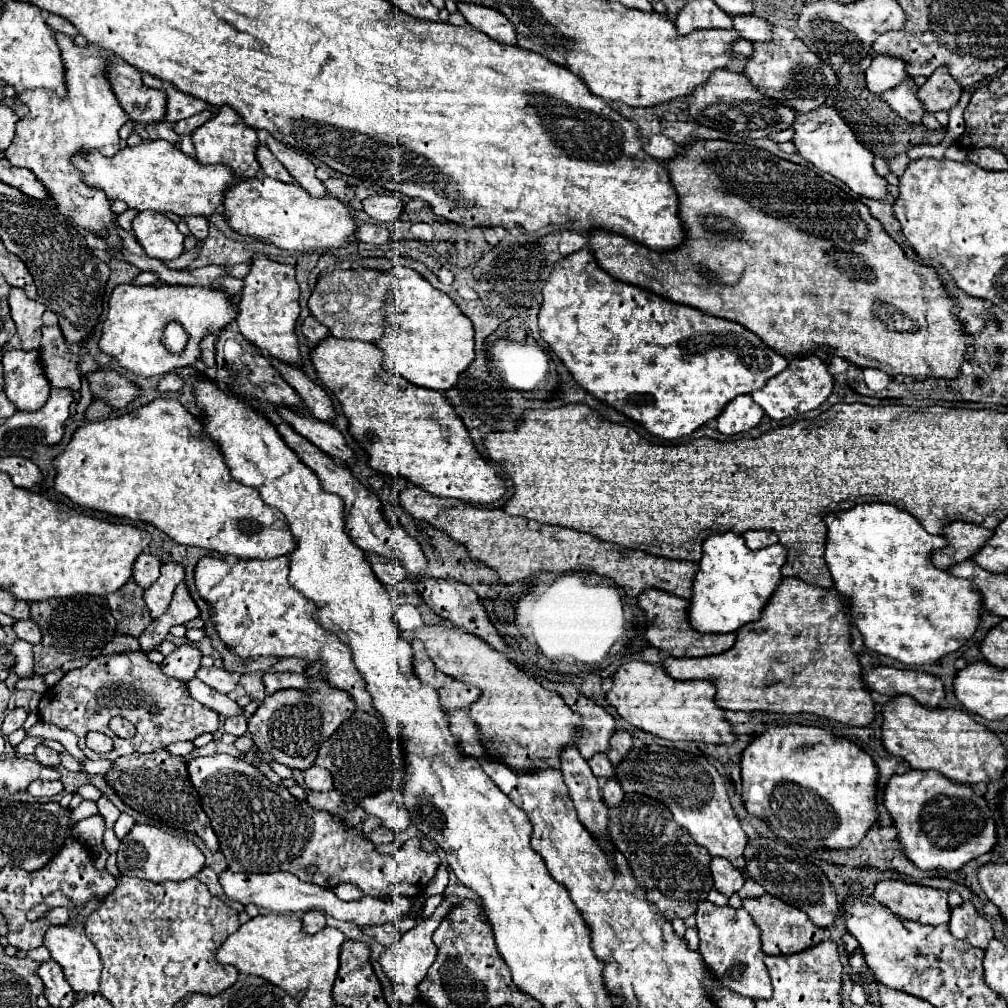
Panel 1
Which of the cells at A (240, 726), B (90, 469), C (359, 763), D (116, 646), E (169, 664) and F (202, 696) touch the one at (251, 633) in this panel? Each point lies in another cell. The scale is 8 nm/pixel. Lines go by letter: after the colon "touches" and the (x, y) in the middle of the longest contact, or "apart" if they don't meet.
A: apart
B: touches (250, 559)
C: touches (367, 713)
D: apart
E: apart
F: apart

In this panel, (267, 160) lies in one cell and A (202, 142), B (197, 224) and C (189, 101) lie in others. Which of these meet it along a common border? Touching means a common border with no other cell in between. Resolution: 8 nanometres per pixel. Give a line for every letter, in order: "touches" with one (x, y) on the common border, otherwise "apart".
A: touches (256, 158)
B: apart
C: apart

